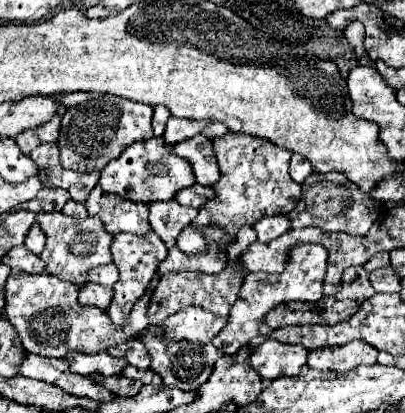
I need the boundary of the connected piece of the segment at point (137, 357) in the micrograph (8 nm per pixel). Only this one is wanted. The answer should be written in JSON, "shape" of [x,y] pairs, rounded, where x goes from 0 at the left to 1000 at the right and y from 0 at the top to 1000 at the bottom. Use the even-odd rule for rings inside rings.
{"shape":[[[323,816],[319,826],[269,840],[264,845],[279,864],[299,864],[314,879],[323,879],[338,893],[368,893],[368,855],[358,855],[358,840],[348,835],[348,826],[338,816]]]}

